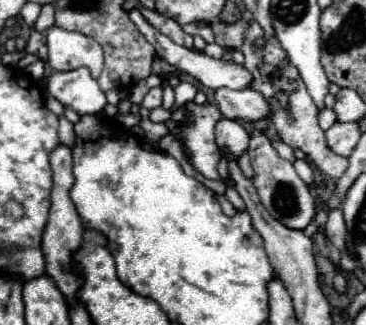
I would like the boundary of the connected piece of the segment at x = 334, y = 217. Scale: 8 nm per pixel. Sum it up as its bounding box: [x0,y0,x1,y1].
[324,210,346,252]

